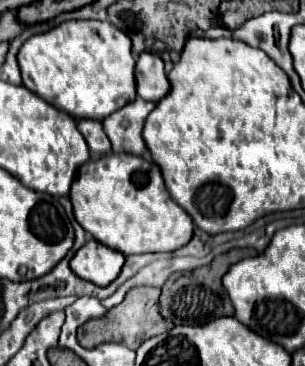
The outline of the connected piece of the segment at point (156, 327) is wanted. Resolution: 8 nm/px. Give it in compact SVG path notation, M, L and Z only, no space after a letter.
M139 286L139 288L131 288L125 296L125 300L111 308L103 318L99 320L89 320L85 322L79 330L77 330L77 340L83 348L95 348L103 342L119 342L119 344L125 344L127 348L131 350L137 350L141 346L143 340L151 338L151 336L157 336L157 334L163 334L167 330L165 326L165 320L161 318L159 314L159 306L157 306L157 300L159 300L159 288L149 288L149 286Z

